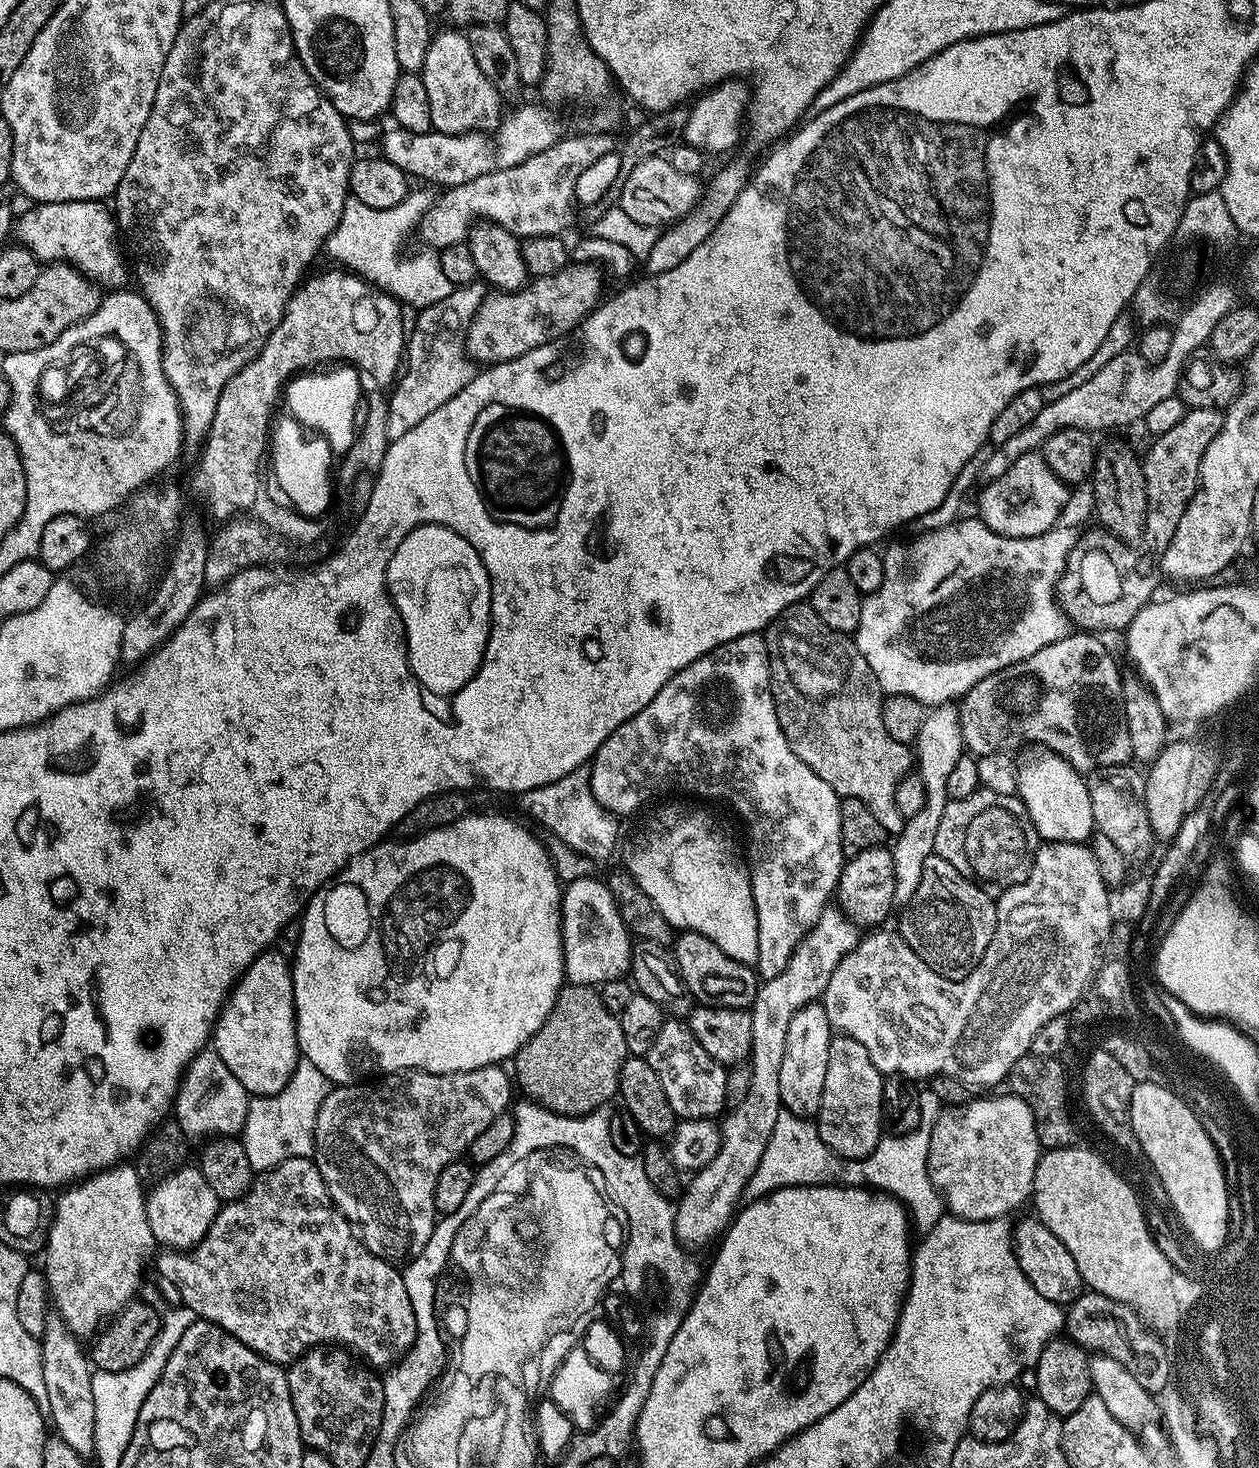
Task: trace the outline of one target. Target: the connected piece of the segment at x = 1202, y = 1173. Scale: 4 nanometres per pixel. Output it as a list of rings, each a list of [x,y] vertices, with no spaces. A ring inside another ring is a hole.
[[[1137,1083],[1133,1090],[1129,1116],[1132,1119],[1134,1134],[1137,1135],[1138,1142],[1141,1143],[1142,1150],[1145,1151],[1145,1156],[1152,1164],[1153,1170],[1161,1179],[1169,1196],[1169,1202],[1172,1204],[1172,1211],[1180,1220],[1183,1231],[1198,1248],[1216,1248],[1224,1236],[1225,1179],[1222,1171],[1217,1167],[1217,1151],[1214,1144],[1210,1142],[1206,1130],[1193,1120],[1192,1113],[1188,1112],[1175,1096],[1160,1091],[1160,1088],[1149,1087],[1142,1083]]]

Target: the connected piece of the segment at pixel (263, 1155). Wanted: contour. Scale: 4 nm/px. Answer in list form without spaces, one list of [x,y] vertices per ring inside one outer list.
[[[301,1059],[290,1082],[273,1096],[252,1096],[244,1123],[242,1139],[246,1158],[250,1158],[253,1173],[277,1168],[290,1158],[311,1157],[316,1151],[316,1119],[322,1102],[328,1097],[330,1081],[318,1066]]]

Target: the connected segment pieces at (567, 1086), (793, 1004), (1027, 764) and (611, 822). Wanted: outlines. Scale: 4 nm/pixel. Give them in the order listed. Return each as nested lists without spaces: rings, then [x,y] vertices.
[[[565,983],[538,1034],[516,1053],[514,1080],[535,1104],[563,1116],[585,1116],[617,1095],[620,1071],[629,1055],[619,1015],[602,1006],[599,991],[586,984]]]
[[[825,907],[815,926],[808,930],[802,942],[798,942],[790,962],[786,962],[786,970],[782,970],[778,978],[770,978],[757,987],[750,1009],[752,1077],[746,1098],[742,1098],[742,1102],[719,1121],[721,1142],[718,1154],[714,1154],[707,1166],[689,1179],[692,1180],[689,1184],[687,1181],[675,1207],[676,1238],[689,1249],[708,1244],[712,1239],[715,1241],[732,1223],[744,1196],[744,1188],[770,1142],[770,1134],[774,1134],[774,1126],[782,1111],[778,1070],[782,1066],[782,1050],[786,1050],[786,1026],[790,1026],[790,1018],[794,1018],[802,1006],[823,997],[830,974],[834,974],[838,962],[854,951],[861,939],[861,929],[839,907]]]
[[[1030,744],[1019,749],[1014,759],[1018,774],[1016,795],[1026,806],[1030,822],[1034,822],[1034,830],[1041,841],[1050,844],[1082,844],[1091,841],[1094,835],[1094,810],[1090,806],[1087,779],[1076,772],[1070,762],[1066,762],[1058,753],[1043,744]]]
[[[577,770],[550,782],[541,788],[530,790],[519,797],[520,804],[532,811],[532,816],[544,828],[549,828],[562,843],[592,860],[608,860],[616,848],[617,817],[604,811],[590,790],[588,772]]]

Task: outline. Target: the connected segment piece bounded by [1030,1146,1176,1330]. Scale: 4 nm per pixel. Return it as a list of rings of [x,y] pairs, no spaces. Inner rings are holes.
[[[1088,1146],[1050,1148],[1036,1163],[1030,1200],[1036,1203],[1038,1219],[1070,1250],[1074,1262],[1078,1262],[1078,1274],[1091,1291],[1130,1306],[1149,1329],[1165,1328],[1176,1313],[1176,1300],[1170,1295],[1172,1284],[1168,1284],[1172,1271],[1166,1255],[1155,1244],[1143,1212],[1118,1176],[1112,1165]]]

